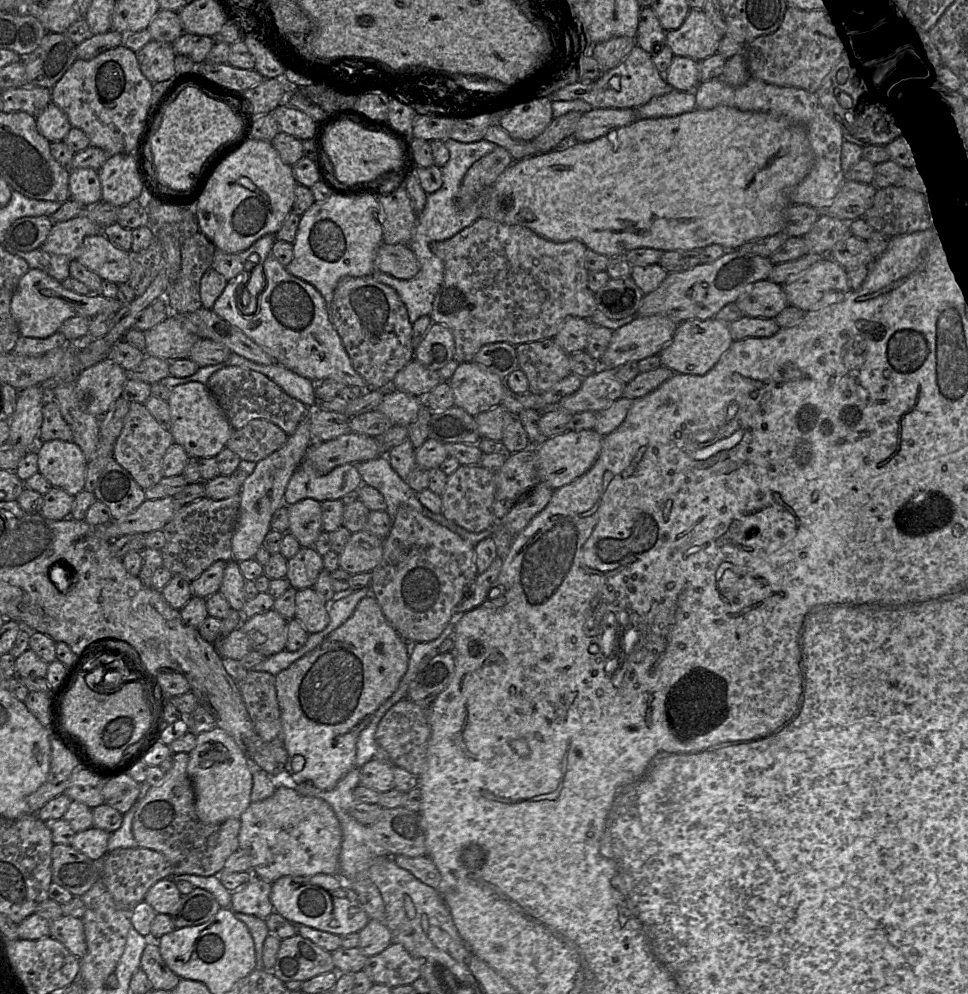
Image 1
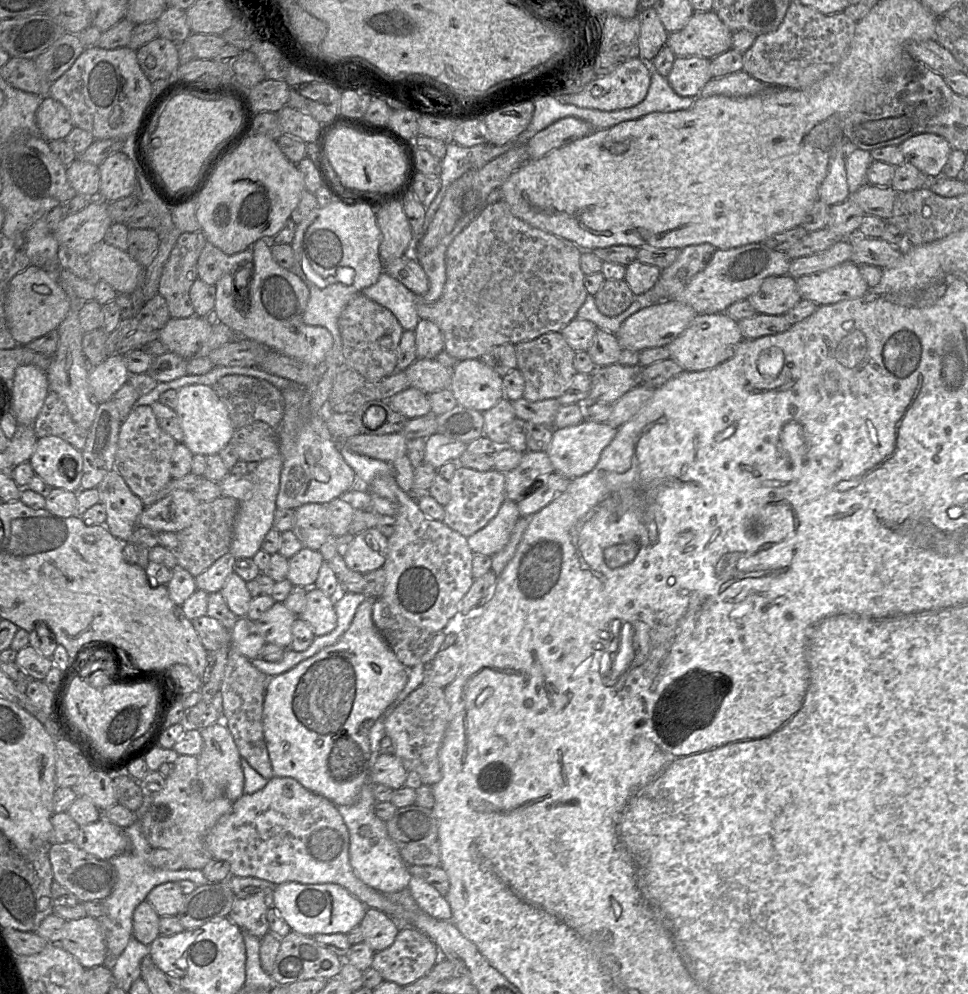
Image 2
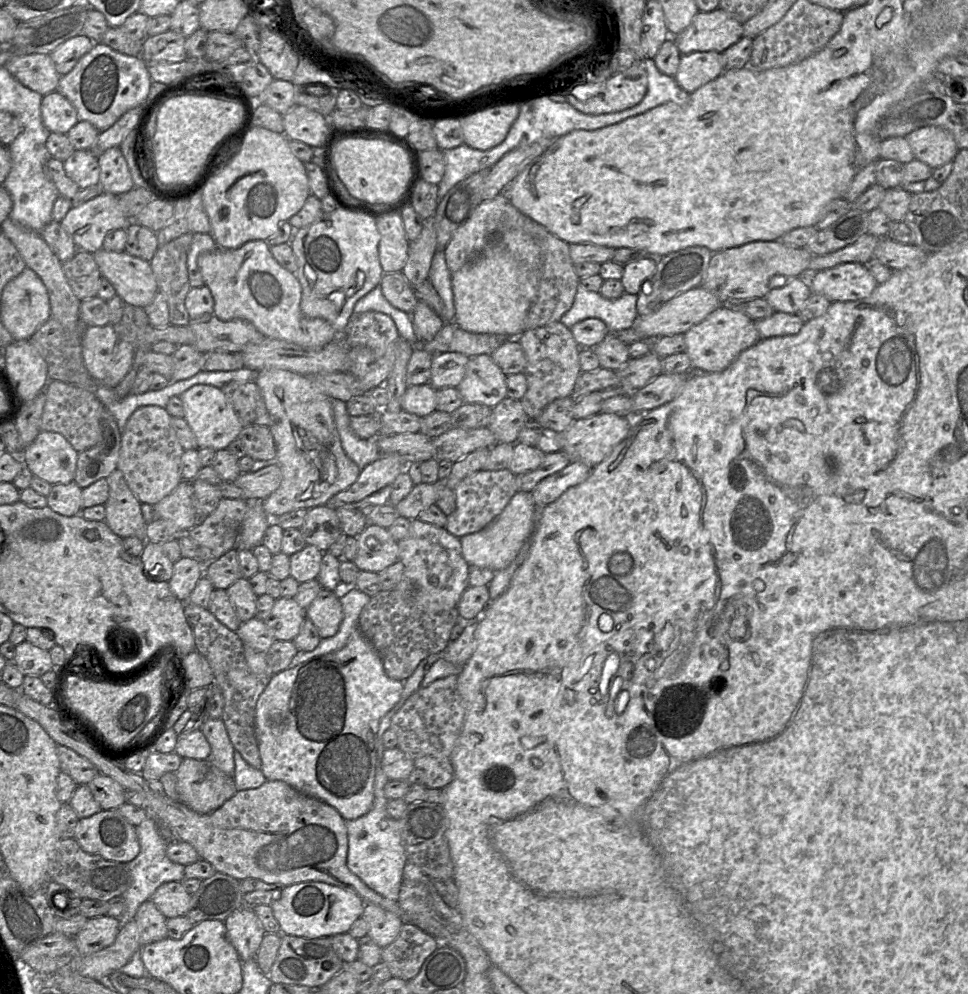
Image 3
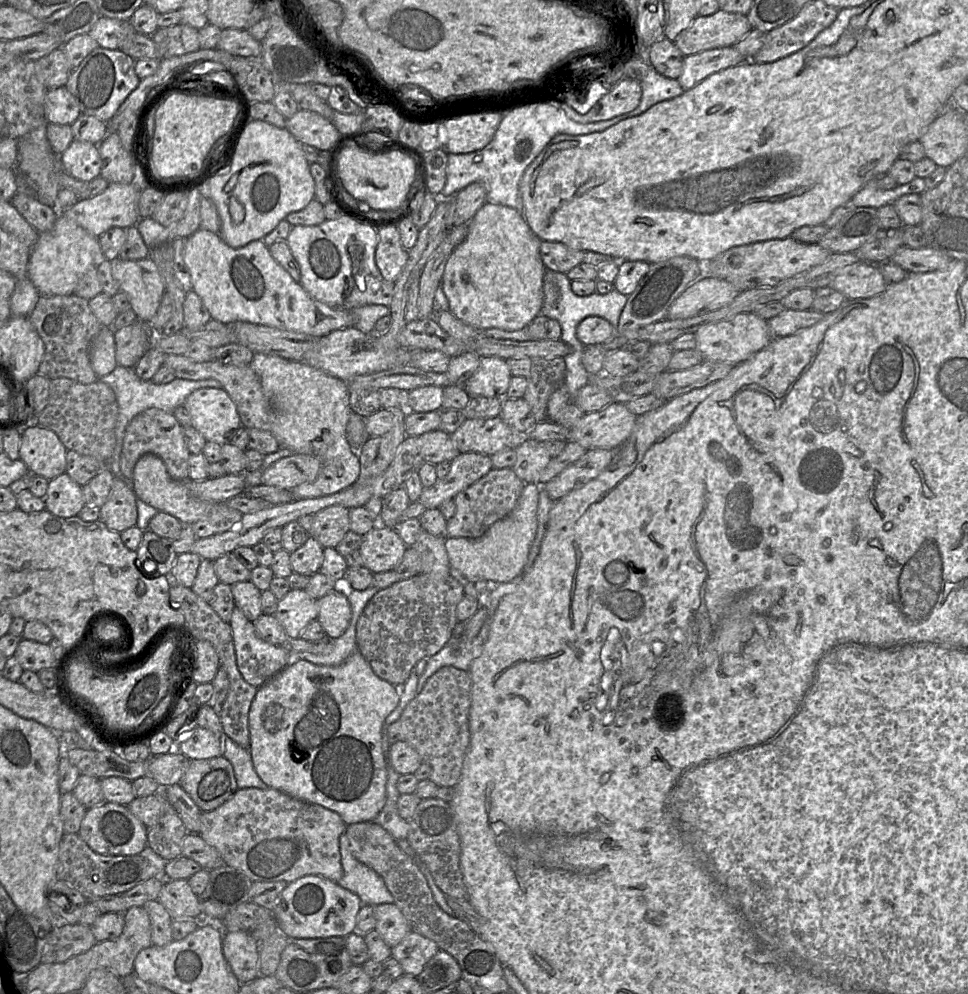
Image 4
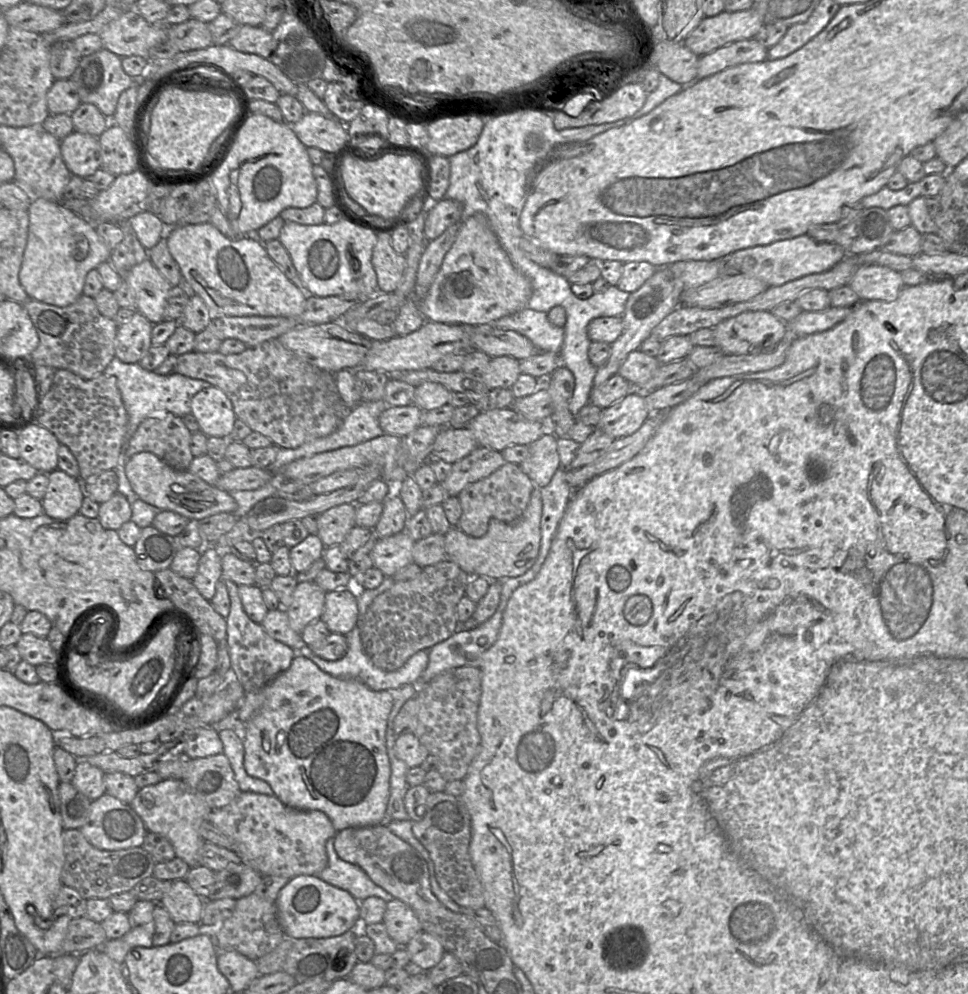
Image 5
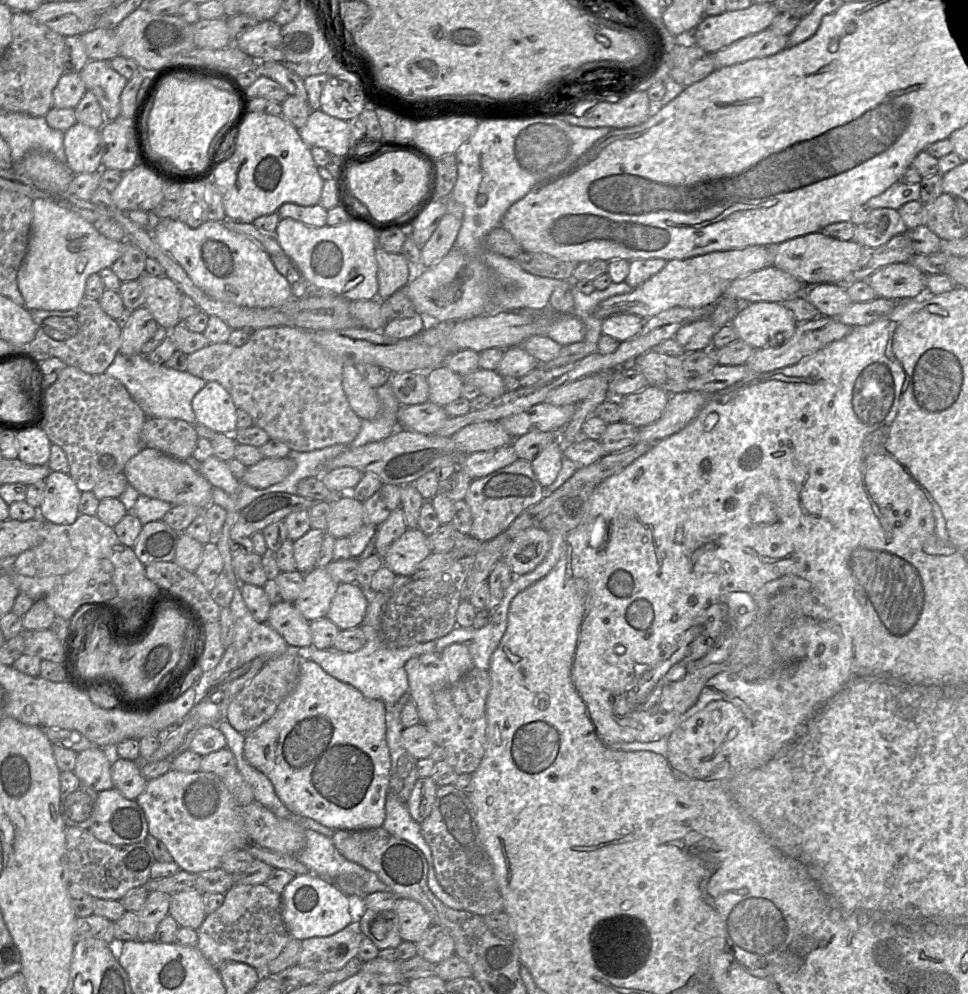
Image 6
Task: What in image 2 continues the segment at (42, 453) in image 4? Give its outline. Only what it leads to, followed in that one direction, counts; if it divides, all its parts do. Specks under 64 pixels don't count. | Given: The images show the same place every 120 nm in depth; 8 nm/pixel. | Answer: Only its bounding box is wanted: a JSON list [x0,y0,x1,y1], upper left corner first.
[29,435,82,493]

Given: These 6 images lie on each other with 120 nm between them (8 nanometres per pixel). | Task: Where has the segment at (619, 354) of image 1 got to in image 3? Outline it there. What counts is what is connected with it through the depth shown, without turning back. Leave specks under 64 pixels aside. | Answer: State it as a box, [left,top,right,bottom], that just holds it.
[632,286,722,341]

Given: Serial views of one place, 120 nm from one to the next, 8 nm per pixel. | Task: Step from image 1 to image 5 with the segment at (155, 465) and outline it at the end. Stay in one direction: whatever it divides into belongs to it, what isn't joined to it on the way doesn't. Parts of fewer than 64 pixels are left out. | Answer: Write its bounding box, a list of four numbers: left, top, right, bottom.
[126,414,194,470]

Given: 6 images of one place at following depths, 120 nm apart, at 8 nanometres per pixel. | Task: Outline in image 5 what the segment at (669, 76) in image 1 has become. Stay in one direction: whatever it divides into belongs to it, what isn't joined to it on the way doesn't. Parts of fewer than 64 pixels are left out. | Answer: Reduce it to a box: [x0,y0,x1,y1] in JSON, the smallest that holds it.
[696,38,768,80]

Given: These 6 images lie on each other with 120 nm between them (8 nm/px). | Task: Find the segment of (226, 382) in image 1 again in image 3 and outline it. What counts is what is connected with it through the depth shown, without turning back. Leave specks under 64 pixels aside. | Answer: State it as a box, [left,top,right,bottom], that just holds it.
[220,381,272,427]

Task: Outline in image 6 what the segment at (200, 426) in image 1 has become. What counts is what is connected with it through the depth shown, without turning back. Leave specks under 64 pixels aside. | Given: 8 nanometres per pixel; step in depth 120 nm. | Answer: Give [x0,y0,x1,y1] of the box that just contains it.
[192,381,237,434]

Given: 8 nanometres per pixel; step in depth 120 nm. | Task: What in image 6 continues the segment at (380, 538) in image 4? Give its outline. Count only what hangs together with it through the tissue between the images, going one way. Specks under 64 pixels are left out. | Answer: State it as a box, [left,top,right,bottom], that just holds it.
[382,528,430,576]

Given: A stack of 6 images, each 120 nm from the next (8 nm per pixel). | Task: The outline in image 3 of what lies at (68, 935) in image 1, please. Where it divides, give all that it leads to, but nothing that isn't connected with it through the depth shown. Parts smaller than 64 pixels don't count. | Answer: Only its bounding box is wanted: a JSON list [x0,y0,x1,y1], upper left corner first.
[74,916,121,956]

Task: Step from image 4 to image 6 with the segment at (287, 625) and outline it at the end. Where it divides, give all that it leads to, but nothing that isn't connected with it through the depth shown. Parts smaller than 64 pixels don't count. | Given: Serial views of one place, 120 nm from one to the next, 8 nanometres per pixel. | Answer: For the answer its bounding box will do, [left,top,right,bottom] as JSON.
[293,568,339,622]

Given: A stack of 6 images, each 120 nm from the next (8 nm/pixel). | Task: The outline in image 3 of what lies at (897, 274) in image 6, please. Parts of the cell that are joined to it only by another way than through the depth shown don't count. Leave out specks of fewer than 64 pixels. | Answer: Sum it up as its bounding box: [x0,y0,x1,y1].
[798,262,878,303]

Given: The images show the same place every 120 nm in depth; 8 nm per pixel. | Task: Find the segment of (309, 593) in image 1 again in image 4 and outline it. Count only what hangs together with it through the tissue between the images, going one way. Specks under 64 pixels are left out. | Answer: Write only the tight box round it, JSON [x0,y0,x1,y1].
[317,585,352,639]

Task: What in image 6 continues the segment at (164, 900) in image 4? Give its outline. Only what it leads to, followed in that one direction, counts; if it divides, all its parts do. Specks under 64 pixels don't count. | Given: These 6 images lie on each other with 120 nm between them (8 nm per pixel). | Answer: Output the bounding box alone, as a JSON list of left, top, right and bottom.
[169,889,207,930]

